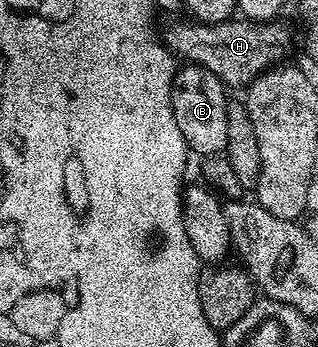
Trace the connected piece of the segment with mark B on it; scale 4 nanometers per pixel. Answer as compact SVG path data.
M187 64L176 69L175 79L171 85L171 103L173 116L177 119L177 128L185 136L185 144L192 155L219 156L226 151L229 140L229 101L228 87L213 72L198 64Z

